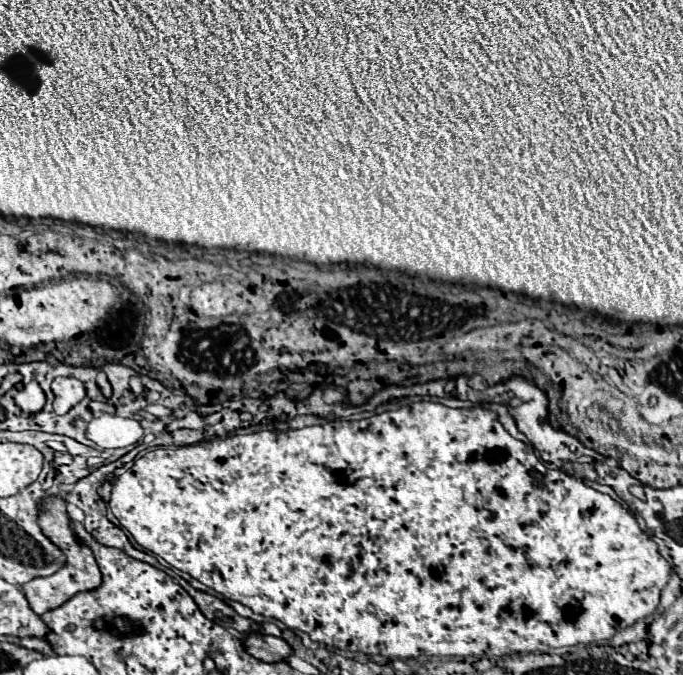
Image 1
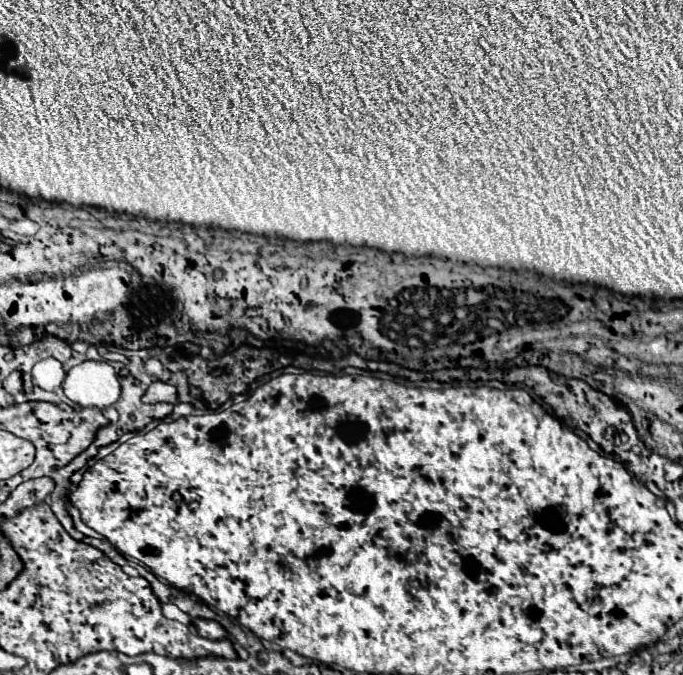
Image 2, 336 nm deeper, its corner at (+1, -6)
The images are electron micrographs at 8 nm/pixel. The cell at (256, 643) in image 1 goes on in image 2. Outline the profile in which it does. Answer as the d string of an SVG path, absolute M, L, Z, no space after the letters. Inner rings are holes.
M194 619L192 625L196 627L198 635L202 637L208 637L208 639L222 639L222 637L228 637L226 631L222 629L222 625L218 621L210 621L210 619Z

